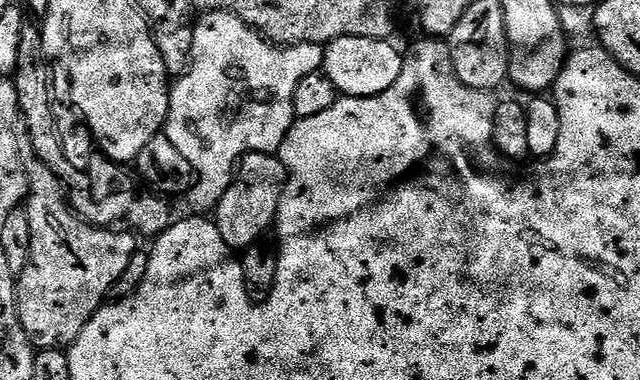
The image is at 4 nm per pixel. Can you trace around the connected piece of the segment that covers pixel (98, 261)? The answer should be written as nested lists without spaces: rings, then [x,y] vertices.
[[[22,120],[16,123],[16,133],[19,134],[17,145],[21,148],[23,170],[29,175],[27,211],[31,222],[31,258],[17,276],[19,322],[35,349],[65,350],[106,303],[113,283],[127,270],[127,262],[131,262],[139,250],[138,237],[129,230],[96,228],[82,220],[69,207],[59,178],[43,166],[29,147],[27,126]]]

